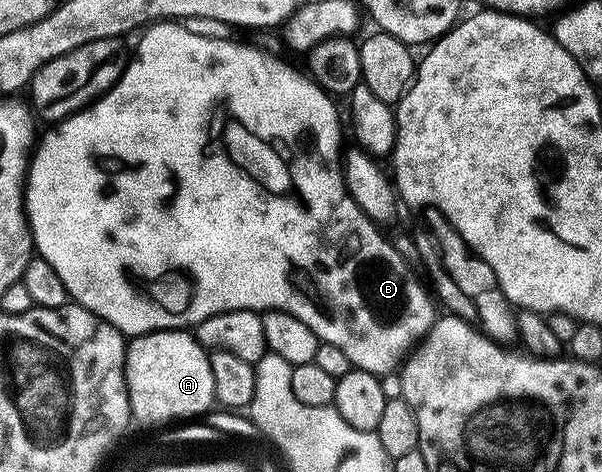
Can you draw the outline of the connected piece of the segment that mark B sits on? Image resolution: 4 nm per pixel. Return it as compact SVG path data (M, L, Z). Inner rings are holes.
M160 21L150 24L138 36L138 38L140 37L139 44L133 47L133 54L130 56L128 65L123 70L120 79L106 93L100 95L94 103L88 103L82 111L76 111L67 119L48 126L51 128L44 135L42 132L41 138L33 151L33 158L29 164L25 184L27 222L31 228L33 247L38 258L49 261L53 265L53 269L57 269L57 275L61 277L68 296L78 306L89 309L94 315L101 317L107 323L111 323L127 337L148 335L151 331L191 329L194 328L196 323L205 321L205 317L213 317L217 313L225 313L226 311L257 311L260 313L284 311L285 313L293 313L293 317L297 317L297 321L305 321L305 325L309 325L309 329L313 329L313 333L317 333L317 337L322 342L337 345L337 349L342 349L349 356L352 368L368 371L378 376L396 370L404 362L408 352L422 340L428 329L433 326L437 318L437 312L431 305L426 291L419 285L414 273L407 268L410 267L408 260L404 259L403 254L399 252L390 238L386 239L379 232L382 230L372 223L370 217L360 209L357 201L347 191L347 183L343 179L343 167L341 166L341 151L339 155L339 146L343 143L343 131L339 128L339 111L335 108L336 100L324 91L311 78L310 74L304 73L302 70L299 72L297 68L290 67L285 60L278 59L277 56L270 55L269 52L262 51L259 47L250 47L247 43L234 43L231 39L210 39L207 35L194 35L187 27L190 26L179 21Z

